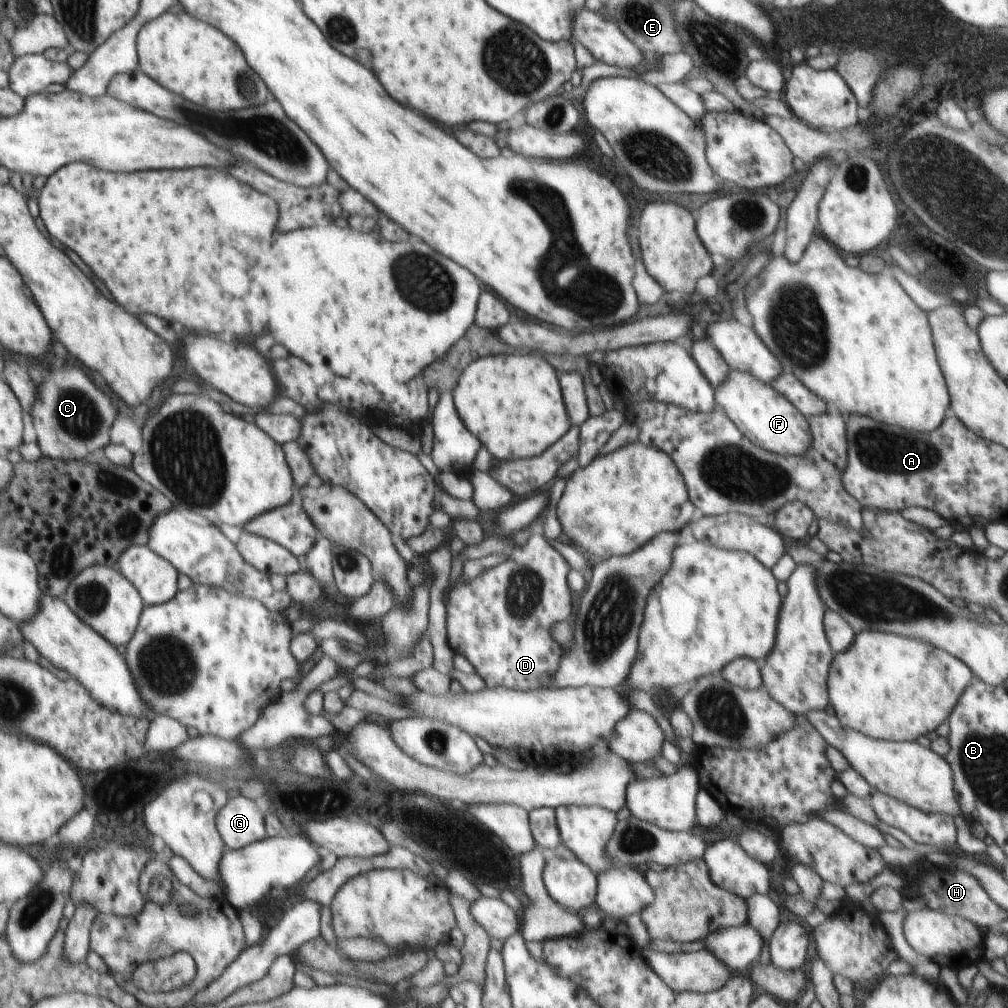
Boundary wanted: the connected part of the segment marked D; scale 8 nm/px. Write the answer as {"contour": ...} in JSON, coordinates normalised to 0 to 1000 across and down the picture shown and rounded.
{"contour":[[[528,531],[520,542],[510,541],[508,550],[506,550],[501,559],[498,559],[494,563],[486,566],[481,564],[475,571],[472,571],[470,575],[462,575],[462,573],[458,573],[457,570],[452,577],[448,578],[447,581],[442,584],[441,590],[443,590],[443,593],[440,595],[440,599],[442,600],[444,639],[451,649],[460,651],[460,653],[472,663],[472,667],[476,670],[476,673],[480,675],[483,683],[494,683],[494,681],[498,681],[504,684],[524,686],[544,682],[544,679],[546,679],[546,669],[550,669],[550,665],[554,665],[554,657],[556,657],[560,645],[555,638],[546,631],[546,623],[548,623],[552,617],[563,615],[563,613],[567,611],[567,607],[569,607],[567,587],[563,577],[563,572],[566,565],[566,563],[558,553],[558,550],[547,542],[540,532]]]}

